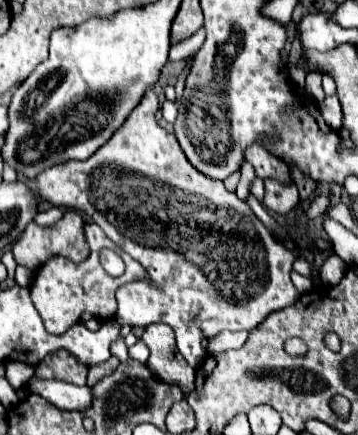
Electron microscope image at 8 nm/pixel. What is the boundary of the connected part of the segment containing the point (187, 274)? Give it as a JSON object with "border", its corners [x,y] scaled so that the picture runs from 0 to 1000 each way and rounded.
{"border":[[[408,205],[402,223],[391,228],[391,237],[369,251],[369,260],[358,264],[352,283],[302,320],[302,329],[291,329],[257,361],[246,361],[240,370],[184,370],[173,379],[151,379],[151,384],[134,384],[123,389],[106,407],[101,407],[101,430],[106,430],[106,448],[117,462],[134,462],[140,471],[151,476],[179,476],[184,480],[218,480],[218,485],[235,485],[246,490],[251,499],[263,499],[263,508],[274,517],[285,517],[296,531],[296,540],[324,559],[335,563],[358,586],[369,586],[391,609],[408,614],[413,632],[419,632],[419,646],[425,651],[408,651],[408,646],[391,646],[391,651],[369,651],[369,655],[346,655],[324,669],[324,687],[330,687],[330,715],[324,715],[324,738],[335,747],[363,747],[363,752],[408,752],[419,743],[464,743],[486,756],[492,766],[492,793],[497,793],[497,807],[514,816],[514,825],[525,830],[525,839],[536,839],[542,848],[553,848],[575,821],[575,807],[564,802],[564,779],[587,779],[598,775],[609,761],[620,756],[642,756],[642,761],[693,761],[704,752],[715,752],[749,720],[760,715],[777,715],[777,710],[793,710],[804,701],[821,701],[821,692],[832,687],[832,669],[810,641],[810,628],[816,628],[816,605],[838,591],[849,591],[874,618],[880,644],[897,651],[888,616],[877,611],[877,582],[872,572],[804,572],[793,568],[788,559],[777,559],[760,536],[737,522],[737,513],[704,490],[704,480],[693,476],[687,462],[665,457],[659,444],[642,444],[637,434],[626,434],[626,421],[609,416],[609,411],[592,411],[592,407],[575,407],[570,398],[559,398],[520,361],[514,361],[514,347],[492,320],[492,310],[480,301],[464,301],[458,292],[447,292],[430,274],[430,260],[447,251],[447,237],[441,237],[441,223],[425,205]]]}

